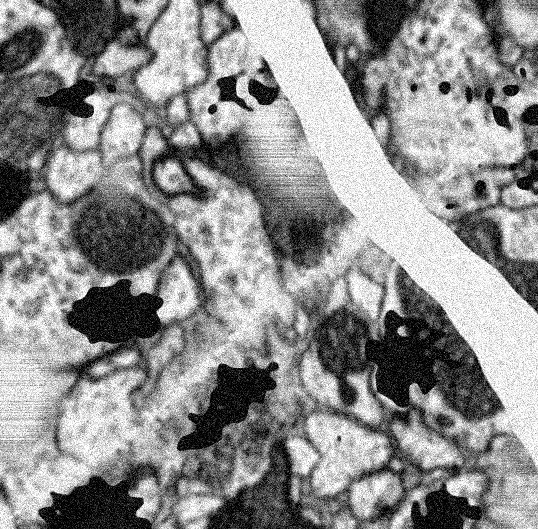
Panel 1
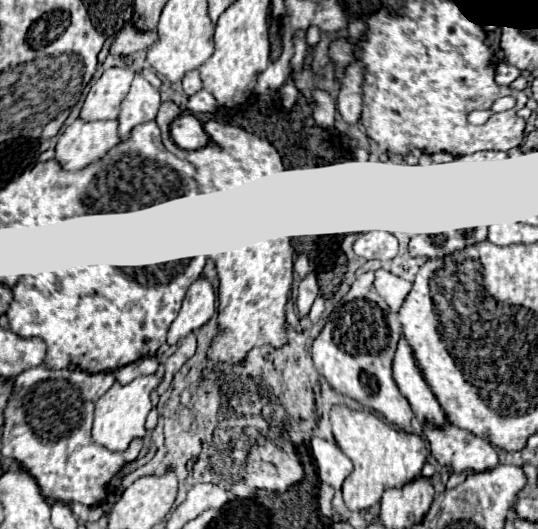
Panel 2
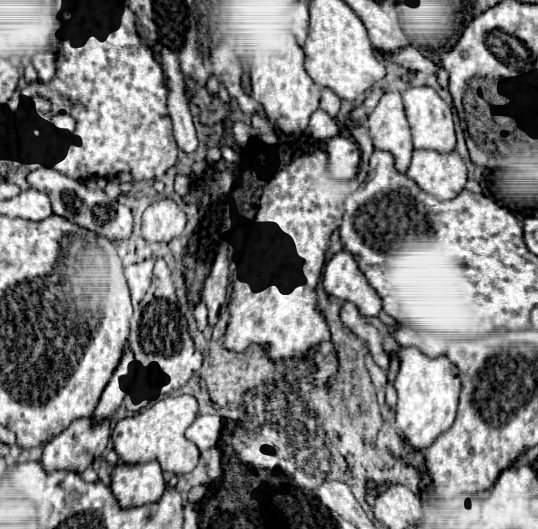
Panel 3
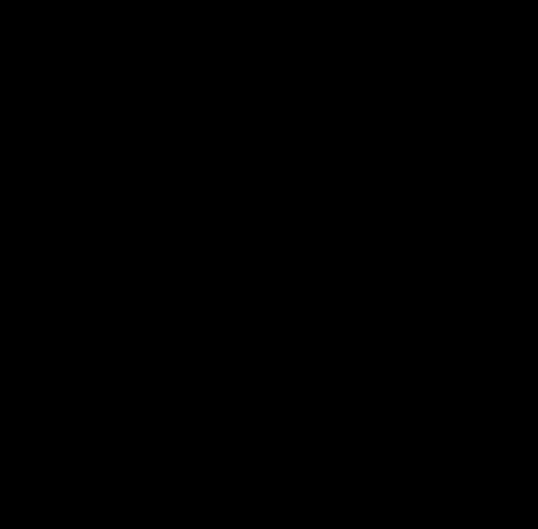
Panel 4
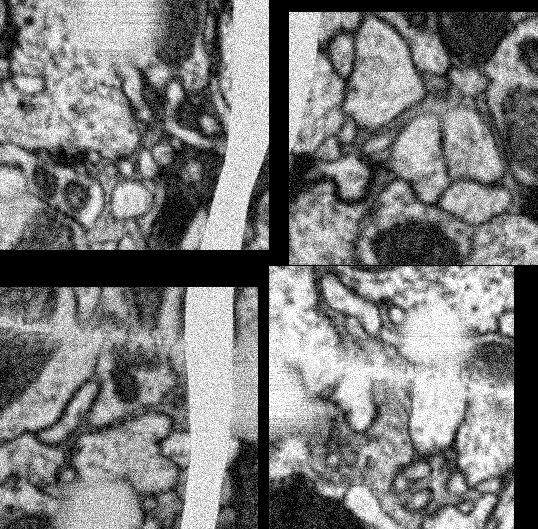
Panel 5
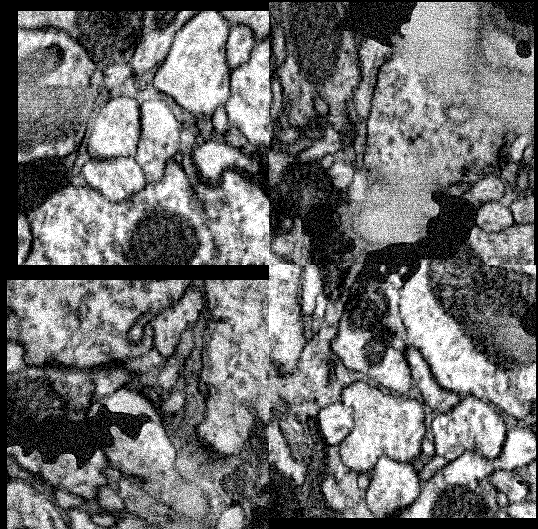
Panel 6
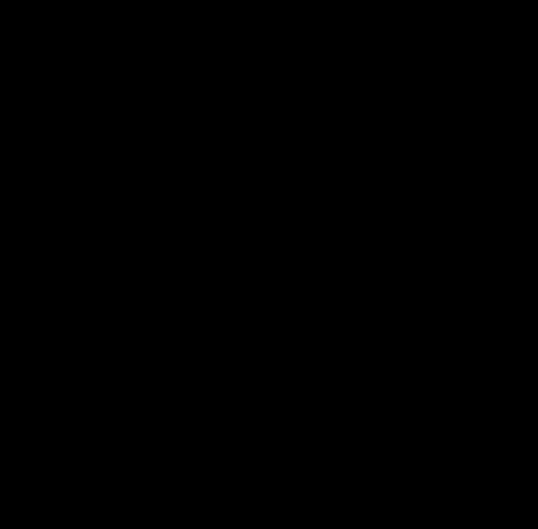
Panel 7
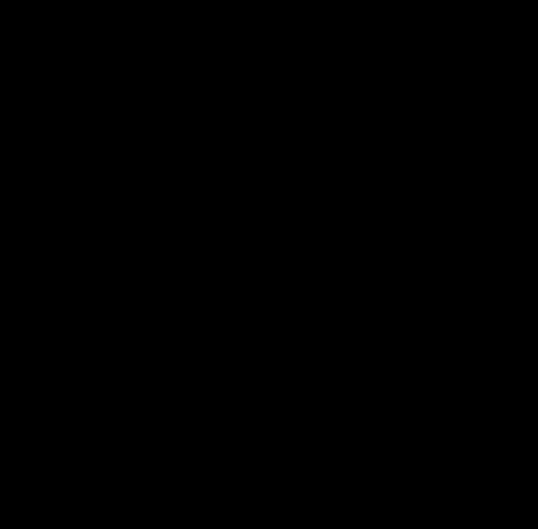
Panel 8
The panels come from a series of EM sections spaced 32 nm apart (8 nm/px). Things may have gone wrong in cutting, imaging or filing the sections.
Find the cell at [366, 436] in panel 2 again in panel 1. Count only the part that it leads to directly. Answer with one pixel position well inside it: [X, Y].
[346, 450]

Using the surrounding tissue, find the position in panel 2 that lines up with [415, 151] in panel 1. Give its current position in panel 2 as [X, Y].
[388, 138]

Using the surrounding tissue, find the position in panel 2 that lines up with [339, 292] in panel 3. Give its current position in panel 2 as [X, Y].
[198, 321]

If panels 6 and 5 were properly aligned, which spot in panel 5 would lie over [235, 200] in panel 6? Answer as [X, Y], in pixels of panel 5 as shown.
[325, 210]

